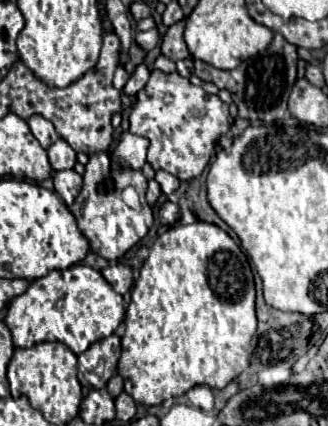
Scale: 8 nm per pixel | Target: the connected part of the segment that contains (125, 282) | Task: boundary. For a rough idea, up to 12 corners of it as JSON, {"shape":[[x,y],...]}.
{"shape":[[113,265],[101,271],[107,283],[127,295],[133,285],[129,265]]}

